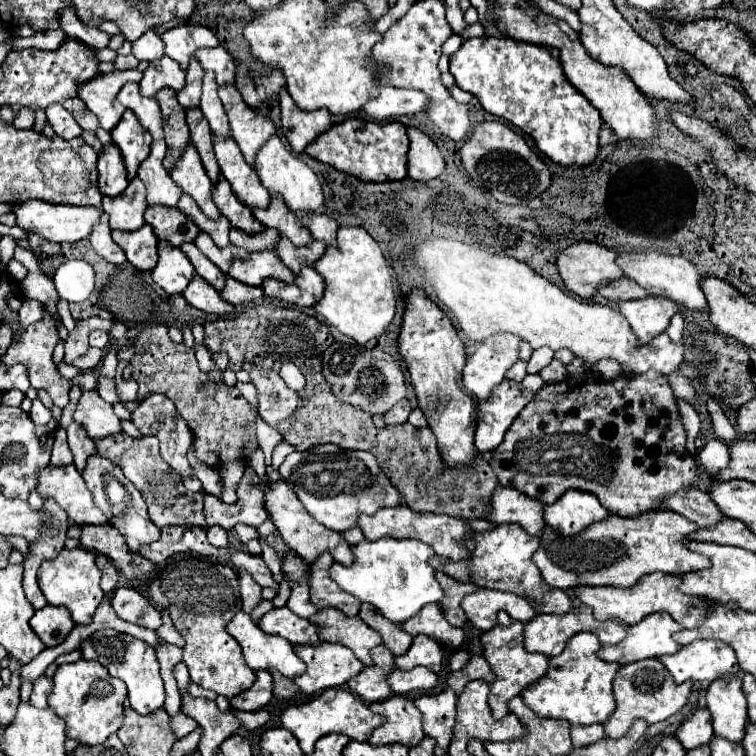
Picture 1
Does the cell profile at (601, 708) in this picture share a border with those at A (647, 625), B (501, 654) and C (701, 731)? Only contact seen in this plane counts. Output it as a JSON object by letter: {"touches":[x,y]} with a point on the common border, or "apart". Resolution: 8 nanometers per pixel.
{"A":{"touches":[604,659]},"B":{"touches":[537,679]},"C":"apart"}

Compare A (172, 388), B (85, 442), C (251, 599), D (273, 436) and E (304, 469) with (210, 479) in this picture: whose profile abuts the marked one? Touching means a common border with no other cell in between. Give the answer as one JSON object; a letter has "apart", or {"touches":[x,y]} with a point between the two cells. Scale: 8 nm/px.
{"A":{"touches":[201,461]},"B":"apart","C":"apart","D":"apart","E":"apart"}

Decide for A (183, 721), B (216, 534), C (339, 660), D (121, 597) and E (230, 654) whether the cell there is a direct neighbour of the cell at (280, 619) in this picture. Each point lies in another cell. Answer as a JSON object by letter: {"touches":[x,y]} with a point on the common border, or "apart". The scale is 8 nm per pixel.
{"A":"apart","B":"apart","C":{"touches":[308,644]},"D":"apart","E":"apart"}

